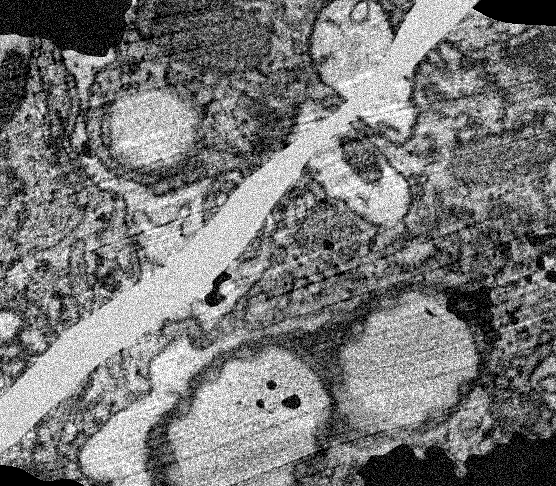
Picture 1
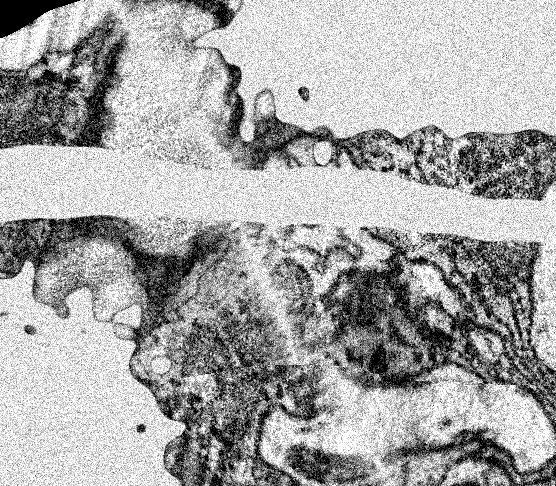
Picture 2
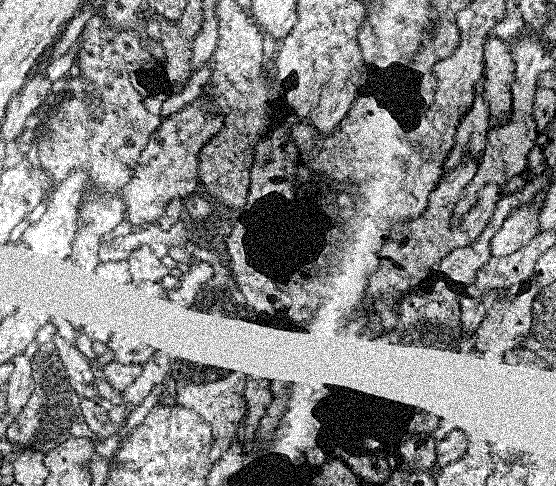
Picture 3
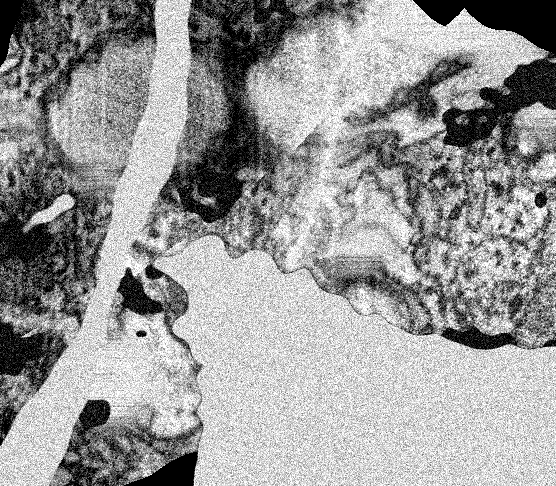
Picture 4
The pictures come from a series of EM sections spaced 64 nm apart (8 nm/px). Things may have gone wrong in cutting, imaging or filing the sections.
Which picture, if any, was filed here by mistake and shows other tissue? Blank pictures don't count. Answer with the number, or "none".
3

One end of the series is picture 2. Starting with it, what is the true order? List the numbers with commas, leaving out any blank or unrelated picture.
2, 4, 1

